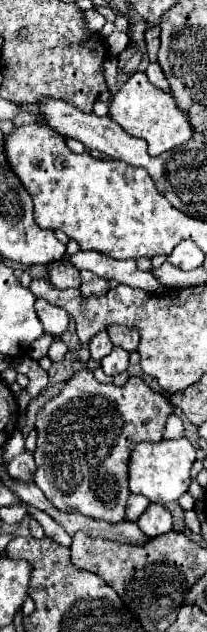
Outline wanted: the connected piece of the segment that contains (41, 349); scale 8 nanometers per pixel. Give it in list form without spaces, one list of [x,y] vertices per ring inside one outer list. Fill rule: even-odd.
[[[45,333],[41,341],[33,343],[33,347],[29,349],[29,357],[33,357],[35,361],[37,361],[37,359],[41,359],[41,357],[45,357],[45,355],[47,355],[47,351],[49,351],[49,345],[51,345],[51,343],[53,343],[53,337]]]

